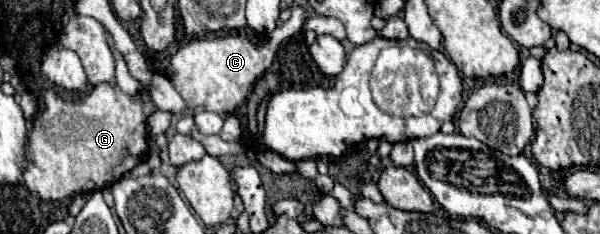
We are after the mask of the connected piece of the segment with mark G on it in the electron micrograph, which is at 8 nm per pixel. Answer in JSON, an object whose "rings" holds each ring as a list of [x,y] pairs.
{"rings":[[[96,84],[90,94],[82,100],[62,100],[54,90],[44,92],[44,112],[34,120],[26,146],[26,172],[24,182],[32,194],[46,202],[72,198],[76,194],[90,194],[110,186],[128,174],[134,168],[134,150],[136,166],[146,160],[148,154],[148,118],[158,110],[152,98],[144,102],[142,94],[128,96],[116,84]]]}

